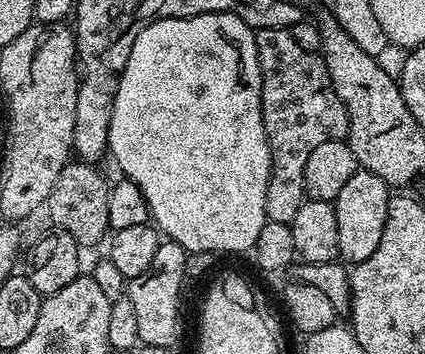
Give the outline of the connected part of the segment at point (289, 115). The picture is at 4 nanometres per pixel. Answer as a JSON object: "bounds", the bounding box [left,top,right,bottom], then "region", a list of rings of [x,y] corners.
{"bounds":[256,27,349,224],"region":[[[283,27],[256,32],[261,66],[261,112],[271,153],[265,217],[268,221],[287,224],[295,221],[295,213],[299,213],[307,198],[307,157],[323,141],[345,139],[349,133],[347,109],[331,85],[325,60],[316,50],[308,51],[293,34]]]}

